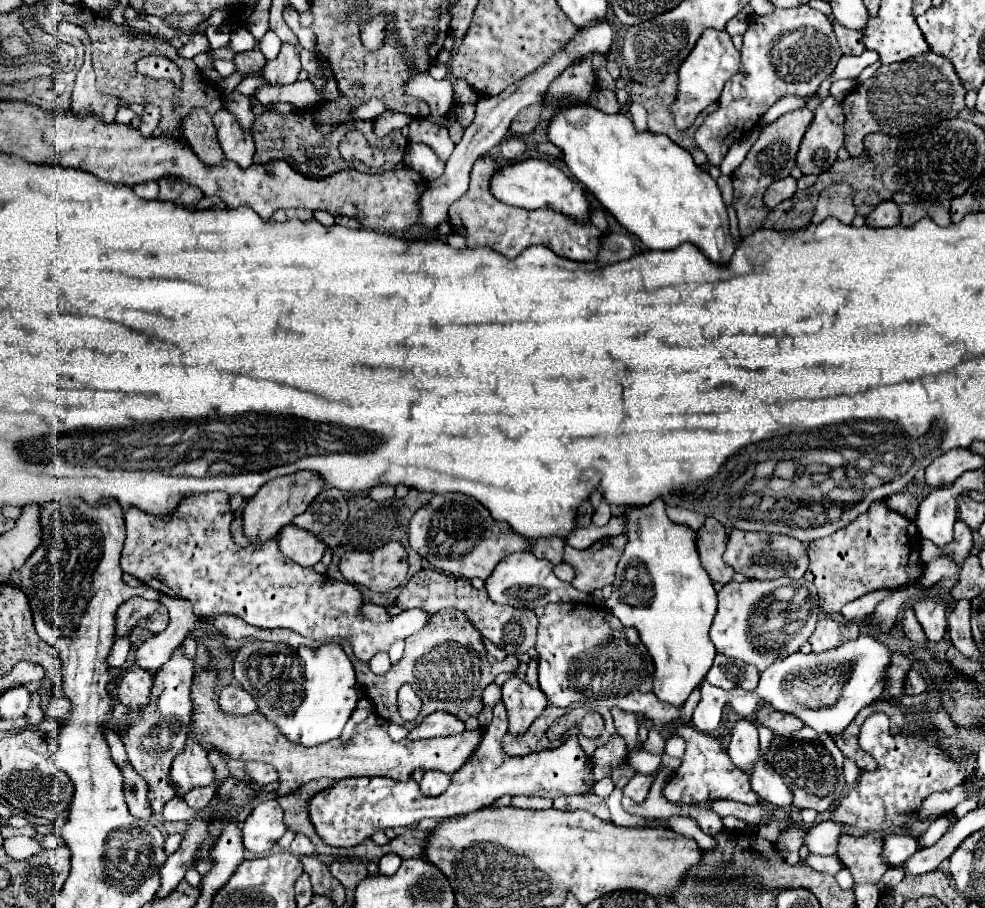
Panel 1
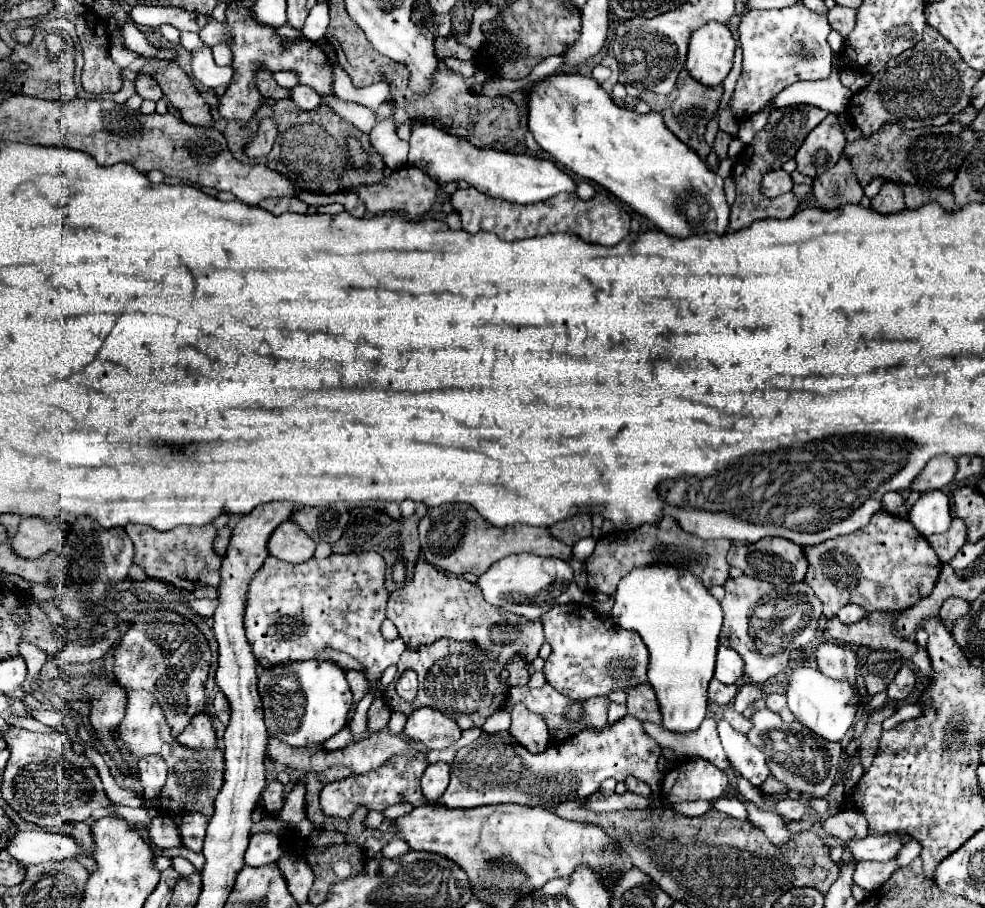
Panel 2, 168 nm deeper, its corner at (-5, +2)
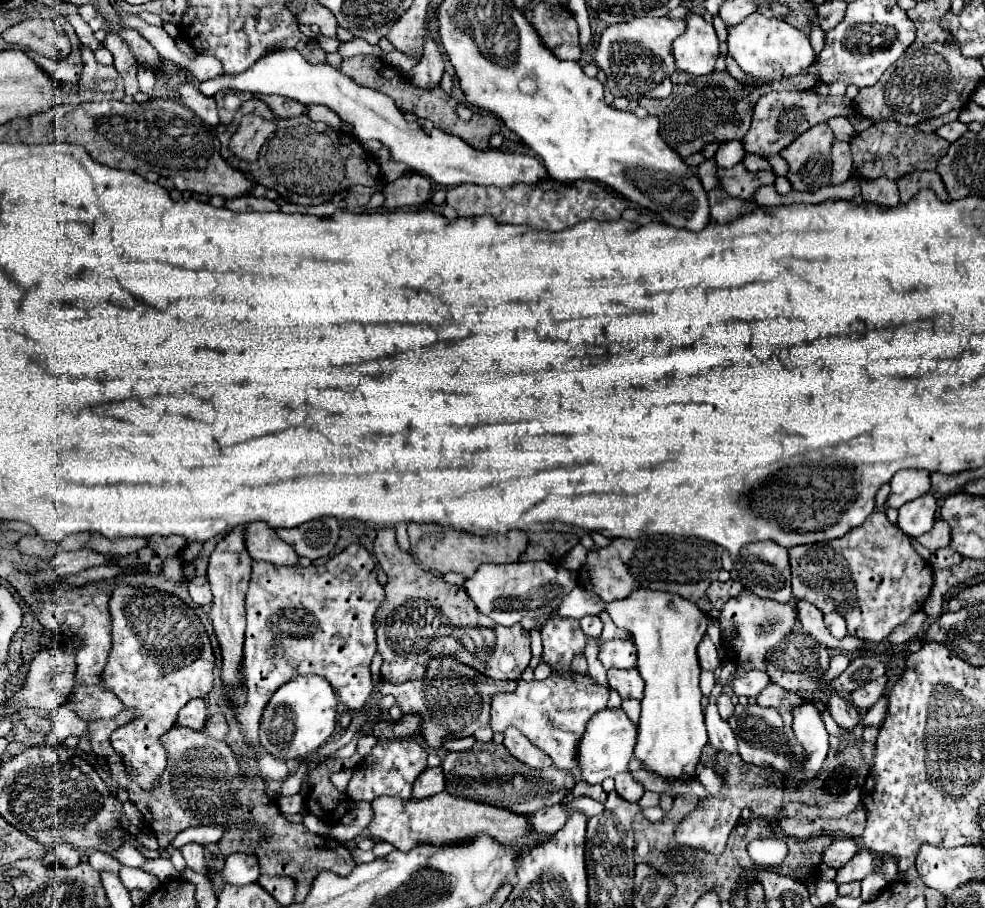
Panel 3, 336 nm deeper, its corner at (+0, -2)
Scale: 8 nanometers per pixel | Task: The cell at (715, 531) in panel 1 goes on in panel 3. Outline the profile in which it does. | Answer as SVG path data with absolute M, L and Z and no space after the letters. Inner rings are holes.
M647 536L647 538L617 538L609 548L595 548L587 554L587 562L577 572L577 582L585 590L593 590L601 600L613 602L627 598L637 588L663 590L683 596L695 602L701 612L709 614L713 604L707 600L705 590L721 570L723 548L701 538L679 538L679 536Z

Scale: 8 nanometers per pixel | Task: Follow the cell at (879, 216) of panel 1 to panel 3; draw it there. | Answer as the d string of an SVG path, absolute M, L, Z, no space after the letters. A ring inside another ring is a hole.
M875 178L875 180L859 180L861 196L865 202L883 204L883 206L897 206L899 204L899 192L897 184L889 178Z

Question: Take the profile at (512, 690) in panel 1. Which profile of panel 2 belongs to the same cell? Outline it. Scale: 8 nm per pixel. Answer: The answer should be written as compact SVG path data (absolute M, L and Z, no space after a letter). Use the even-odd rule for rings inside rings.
M524 706L512 708L512 726L510 734L530 752L540 752L548 746L550 734L546 730L546 722L538 718L534 712L526 710Z

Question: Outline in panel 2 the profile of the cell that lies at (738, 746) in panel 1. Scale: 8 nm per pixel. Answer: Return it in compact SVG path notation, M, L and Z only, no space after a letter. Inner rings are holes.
M728 704L728 706L724 708L724 718L726 718L738 732L742 732L742 734L748 734L748 730L752 730L752 720L746 718L746 716L742 716L742 714L738 714L738 712L732 708L732 704Z

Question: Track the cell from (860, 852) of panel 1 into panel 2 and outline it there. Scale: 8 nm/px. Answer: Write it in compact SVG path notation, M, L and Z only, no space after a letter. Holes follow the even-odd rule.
M846 810L828 818L824 822L824 832L842 842L850 842L852 838L866 838L870 834L866 818L858 810Z

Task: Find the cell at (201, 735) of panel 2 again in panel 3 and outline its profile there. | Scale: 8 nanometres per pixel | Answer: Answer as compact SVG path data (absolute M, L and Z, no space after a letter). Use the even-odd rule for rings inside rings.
M193 698L189 700L183 710L179 712L177 724L181 726L191 726L193 730L201 730L205 726L205 716L207 716L207 706L203 698Z

